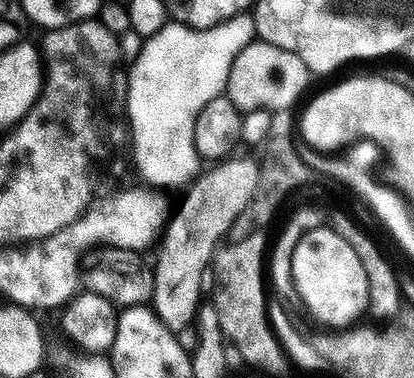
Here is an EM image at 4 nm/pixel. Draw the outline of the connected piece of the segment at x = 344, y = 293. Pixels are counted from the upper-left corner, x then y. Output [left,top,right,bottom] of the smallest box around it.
[291,226,369,330]

